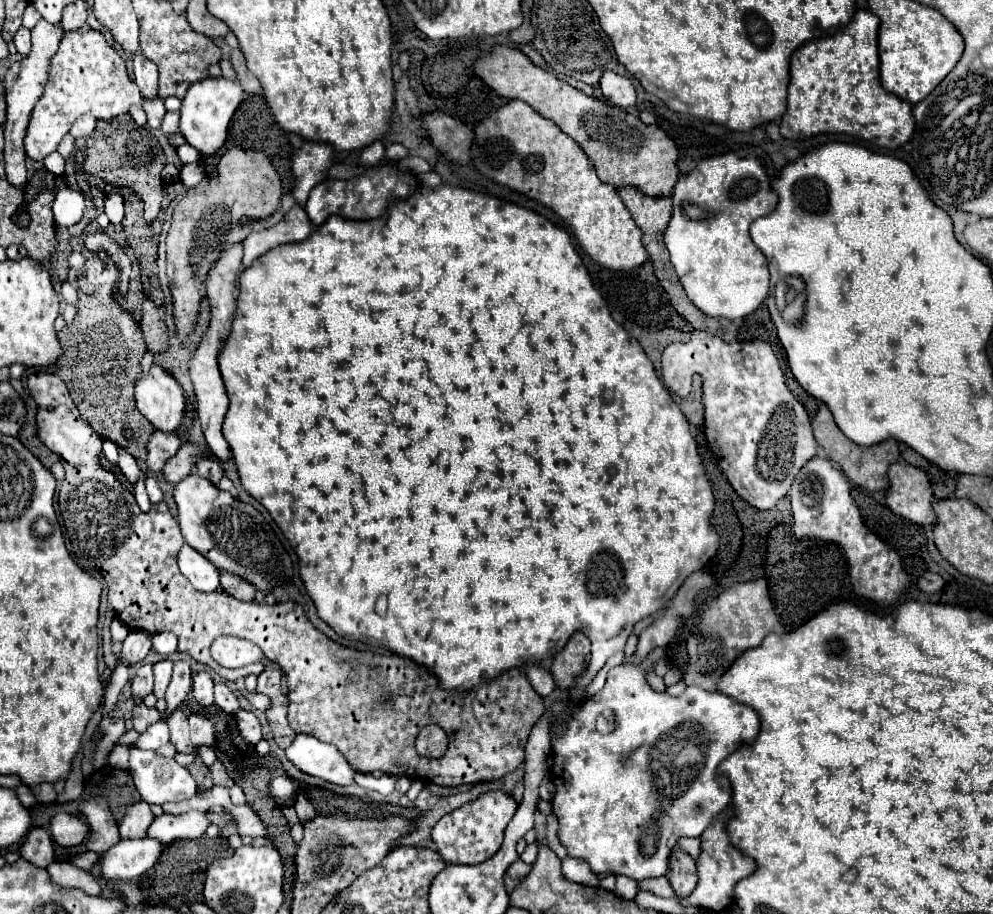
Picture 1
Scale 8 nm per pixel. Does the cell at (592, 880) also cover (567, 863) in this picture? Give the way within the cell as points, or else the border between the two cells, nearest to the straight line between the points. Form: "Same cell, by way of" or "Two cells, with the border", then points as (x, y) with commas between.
Same cell, by way of (580, 874)

